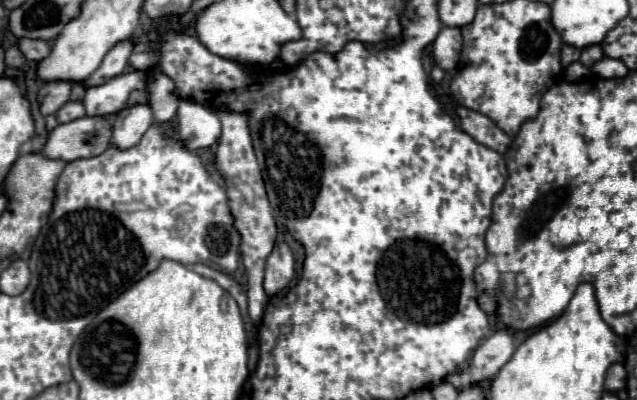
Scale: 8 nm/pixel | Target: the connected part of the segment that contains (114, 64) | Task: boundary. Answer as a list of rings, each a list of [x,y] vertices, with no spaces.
[[[120,41],[120,43],[116,43],[106,53],[102,65],[84,81],[84,87],[90,89],[90,87],[96,87],[96,85],[102,85],[102,83],[110,81],[112,77],[124,73],[126,65],[128,65],[130,53],[132,53],[132,41]]]

